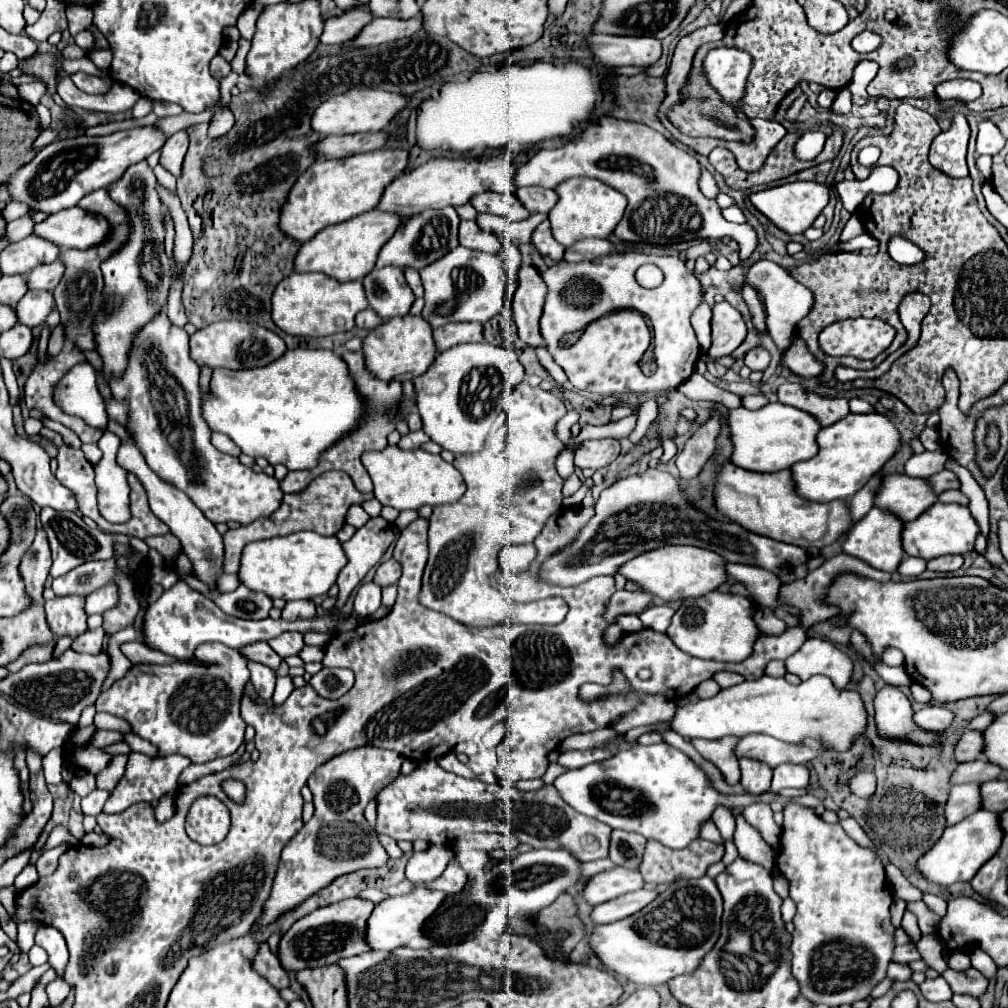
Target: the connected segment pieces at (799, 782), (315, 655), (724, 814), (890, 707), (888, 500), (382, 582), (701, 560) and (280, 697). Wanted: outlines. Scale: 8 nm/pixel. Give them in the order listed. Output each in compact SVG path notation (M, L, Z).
M781 763L773 769L773 781L769 791L779 793L785 787L807 787L809 785L809 769L805 765Z
M305 645L298 655L304 663L321 662L324 657L324 650L320 647Z
M717 807L715 811L713 811L713 823L717 825L717 829L721 831L721 835L723 835L723 839L725 841L729 841L729 839L733 839L733 833L735 833L735 817L733 817L733 813L729 811L729 809L723 809L723 807Z
M885 685L875 697L875 723L877 735L883 739L911 741L917 745L933 745L935 733L921 731L913 723L913 707L905 693L897 687Z
M889 475L885 477L877 493L875 505L893 511L905 521L913 521L937 499L939 497L933 487L929 487L927 479L915 479L909 475Z
M389 559L377 567L373 581L379 587L387 587L387 585L395 585L399 581L399 577L401 577L401 565L395 559Z
M669 545L627 561L619 573L625 575L625 579L641 585L645 591L661 597L663 601L683 601L719 589L727 581L725 563L727 561L721 559L721 555L709 549L699 549L691 545Z
M278 676L276 679L275 691L272 697L275 705L283 703L294 690L294 684L290 676Z

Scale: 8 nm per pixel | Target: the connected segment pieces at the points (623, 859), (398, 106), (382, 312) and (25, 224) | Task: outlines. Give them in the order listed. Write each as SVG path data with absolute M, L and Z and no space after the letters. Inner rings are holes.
M615 829L611 833L611 849L609 849L609 857L627 869L637 869L641 859L643 859L643 851L645 851L645 837L637 835L637 833L629 833L623 829Z
M349 89L343 95L335 95L333 99L325 101L315 109L315 115L311 119L311 127L317 133L323 135L347 135L347 133L365 133L365 131L381 131L395 119L405 107L407 97L399 93L389 93L381 89Z
M399 267L373 269L363 279L363 285L369 307L385 321L407 315L415 301L415 295L409 289L403 271Z
M29 211L27 215L23 215L23 217L7 223L7 239L9 239L11 243L13 243L13 241L19 241L19 239L23 239L23 237L27 237L27 235L33 233L33 227L35 227L33 215L35 215L35 213L37 213L37 211Z

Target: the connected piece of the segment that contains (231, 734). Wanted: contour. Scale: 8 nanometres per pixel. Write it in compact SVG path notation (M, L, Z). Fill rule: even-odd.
M205 643L197 647L195 657L215 665L133 665L125 677L99 695L95 709L127 719L133 733L151 741L161 757L179 753L189 757L191 763L205 763L233 755L241 747L247 727L239 713L239 701L249 683L247 661L239 649L221 643Z

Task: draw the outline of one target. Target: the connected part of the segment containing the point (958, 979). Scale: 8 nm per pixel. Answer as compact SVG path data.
M947 969L943 973L943 977L947 979L947 983L951 985L953 993L957 993L957 995L981 997L987 991L987 979L977 969L967 969L963 973Z

